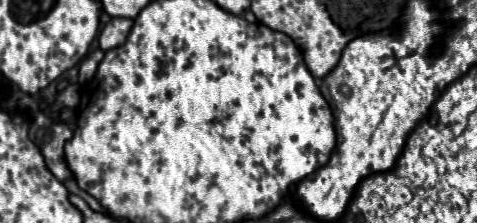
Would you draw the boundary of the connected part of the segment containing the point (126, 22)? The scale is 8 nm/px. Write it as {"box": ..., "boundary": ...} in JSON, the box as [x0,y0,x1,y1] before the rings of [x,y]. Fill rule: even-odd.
{"box":[98,19,132,51],"boundary":[[[112,19],[104,29],[99,32],[98,43],[102,51],[114,49],[120,43],[124,43],[124,39],[128,37],[128,31],[132,27],[132,19]]]}

